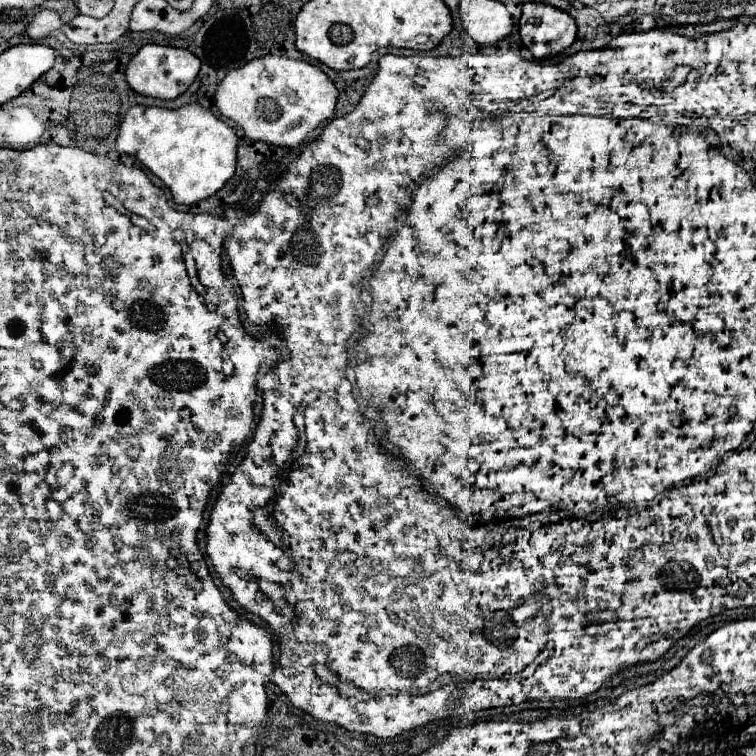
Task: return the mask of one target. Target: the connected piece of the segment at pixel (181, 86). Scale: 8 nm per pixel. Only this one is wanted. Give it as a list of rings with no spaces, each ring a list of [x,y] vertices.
[[[144,45],[128,63],[126,81],[134,91],[142,95],[168,101],[184,93],[196,79],[198,71],[200,71],[200,59],[188,49],[176,49],[176,47],[166,47],[166,45]]]

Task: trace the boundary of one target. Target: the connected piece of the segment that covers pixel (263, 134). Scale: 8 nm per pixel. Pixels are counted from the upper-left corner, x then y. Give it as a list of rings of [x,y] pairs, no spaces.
[[[266,55],[228,71],[214,99],[220,113],[236,121],[248,139],[278,147],[298,147],[316,127],[334,119],[338,89],[316,65]]]

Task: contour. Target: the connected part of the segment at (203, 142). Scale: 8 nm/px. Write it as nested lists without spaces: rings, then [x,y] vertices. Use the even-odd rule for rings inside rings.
[[[190,103],[182,109],[134,105],[128,109],[116,149],[134,155],[172,191],[176,203],[198,203],[224,187],[236,171],[238,137],[232,127],[214,117],[210,109]]]

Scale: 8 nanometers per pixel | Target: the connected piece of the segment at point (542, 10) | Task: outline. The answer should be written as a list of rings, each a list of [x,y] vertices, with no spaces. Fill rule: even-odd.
[[[528,3],[520,17],[520,37],[536,59],[546,59],[564,53],[576,41],[576,23],[562,9]]]

